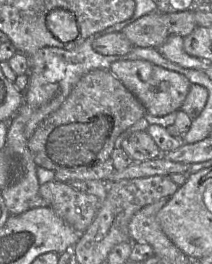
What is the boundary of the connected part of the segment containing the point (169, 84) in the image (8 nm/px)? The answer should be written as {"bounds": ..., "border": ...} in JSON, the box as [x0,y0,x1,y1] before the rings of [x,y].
{"bounds":[110,60,192,117],"border":[[[146,60],[114,62],[110,66],[110,72],[136,96],[144,106],[146,113],[158,117],[179,111],[192,85],[184,75]]]}

